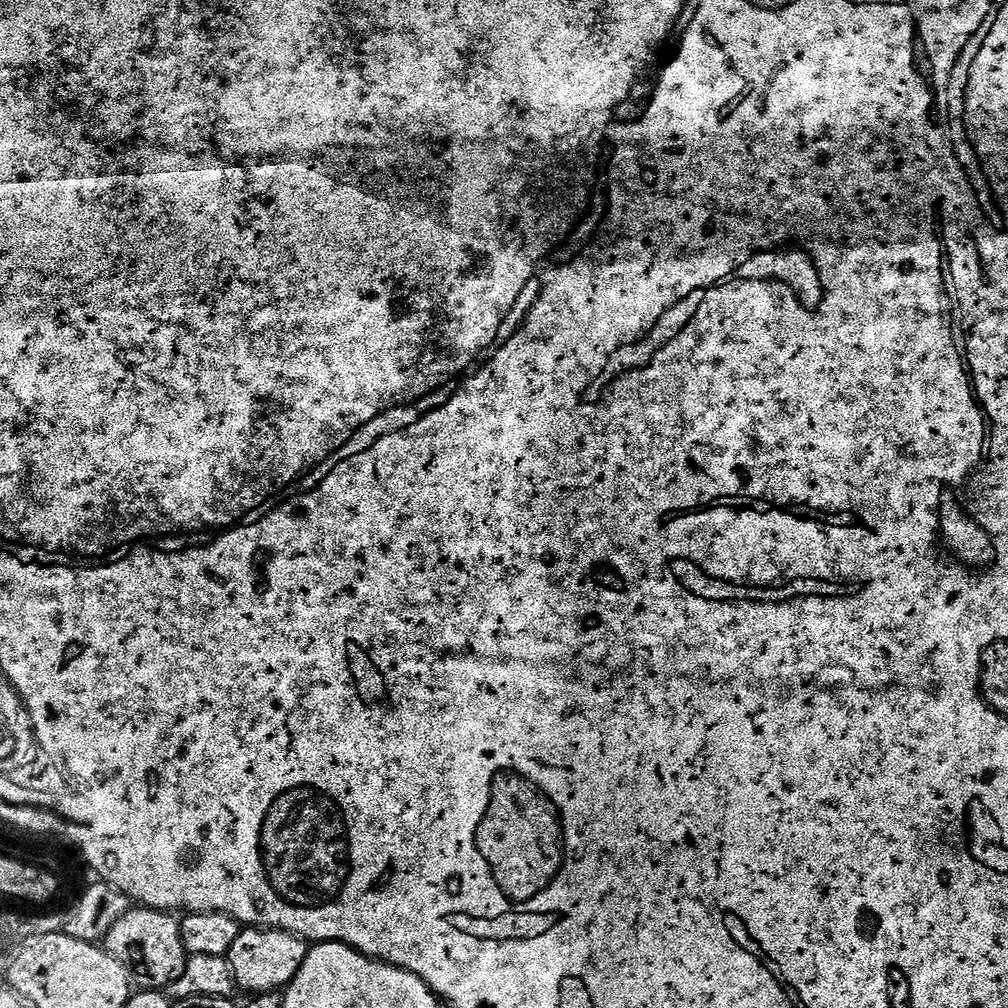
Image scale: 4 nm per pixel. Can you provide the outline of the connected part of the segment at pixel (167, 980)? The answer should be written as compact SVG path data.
M132 906L114 926L110 928L110 934L102 942L105 952L110 953L118 962L122 962L129 968L131 975L137 981L140 980L145 989L166 990L178 978L182 978L182 972L186 970L189 954L182 940L180 920L171 911L159 908L146 908Z

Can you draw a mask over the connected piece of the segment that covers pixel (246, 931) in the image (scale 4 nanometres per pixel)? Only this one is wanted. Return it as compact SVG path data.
M248 926L240 931L234 946L230 946L227 954L228 965L232 967L237 987L243 991L245 988L248 994L284 990L298 974L309 947L309 941L292 932Z

